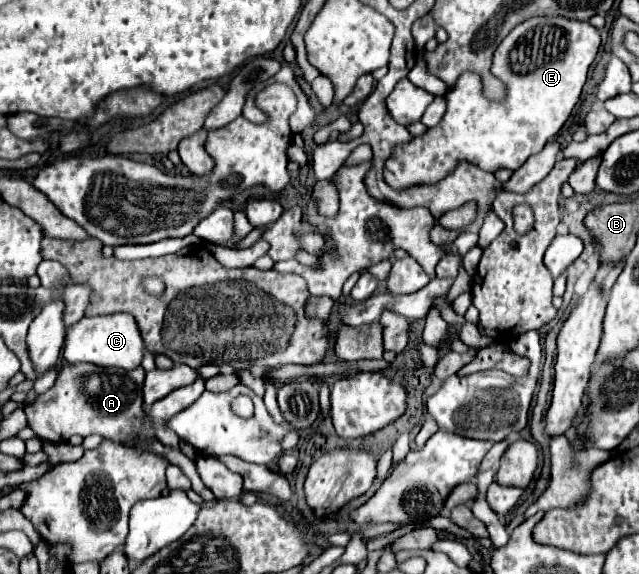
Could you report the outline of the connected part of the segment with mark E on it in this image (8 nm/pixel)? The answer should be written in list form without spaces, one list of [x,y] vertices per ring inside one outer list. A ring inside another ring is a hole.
[[[535,16],[521,22],[493,54],[491,74],[499,78],[507,90],[503,102],[485,98],[481,78],[473,72],[465,72],[457,80],[457,86],[445,94],[447,112],[441,124],[397,148],[385,164],[385,180],[397,190],[437,182],[449,174],[459,160],[469,160],[491,174],[501,168],[521,168],[531,154],[543,150],[569,118],[579,102],[599,46],[601,36],[589,22],[561,16]]]

